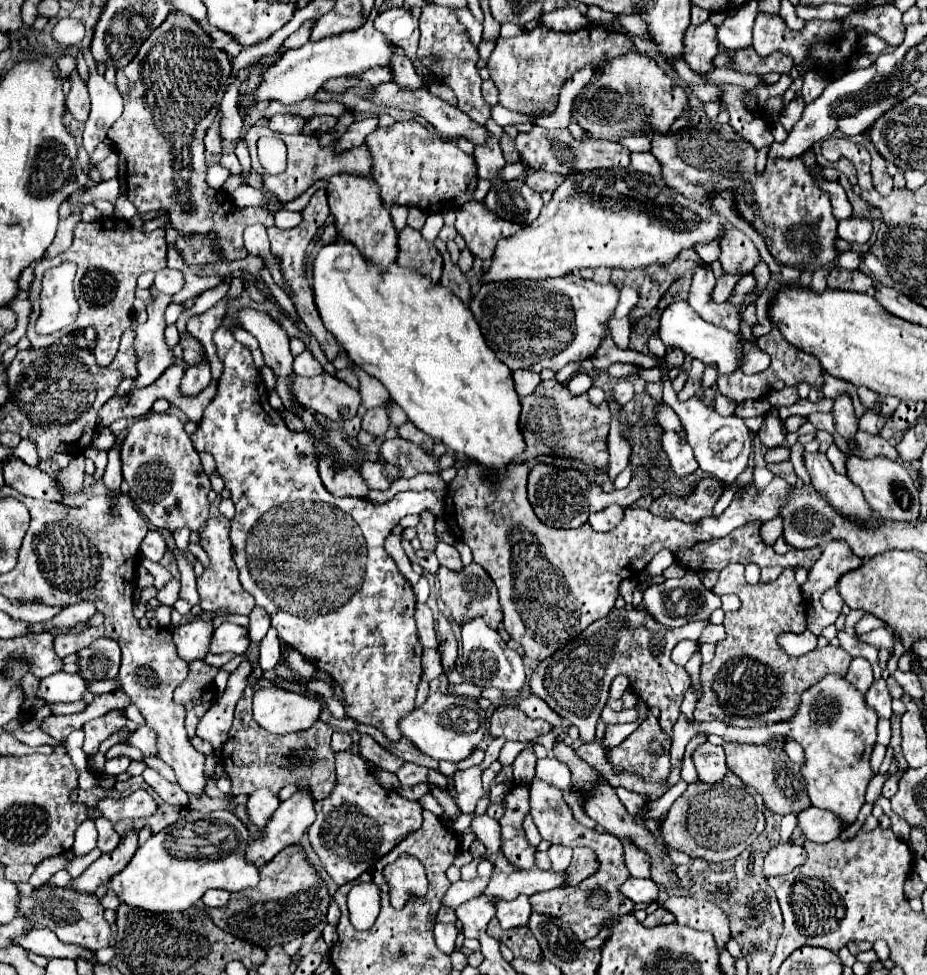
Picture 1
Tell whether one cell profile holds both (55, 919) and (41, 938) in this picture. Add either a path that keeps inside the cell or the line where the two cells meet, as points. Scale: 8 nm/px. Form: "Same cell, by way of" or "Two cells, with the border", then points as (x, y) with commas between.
Two cells, with the border (33, 926), (47, 927), (53, 931), (53, 934), (57, 935), (61, 942), (76, 944), (93, 951)

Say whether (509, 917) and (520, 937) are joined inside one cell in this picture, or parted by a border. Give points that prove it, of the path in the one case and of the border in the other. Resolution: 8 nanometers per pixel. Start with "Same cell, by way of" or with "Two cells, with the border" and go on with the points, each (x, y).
Two cells, with the border (496, 916), (497, 922), (500, 922), (500, 925), (504, 929), (513, 929), (516, 927), (527, 926)

